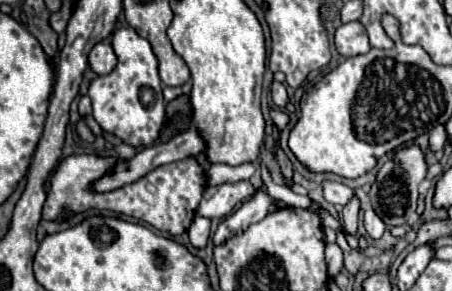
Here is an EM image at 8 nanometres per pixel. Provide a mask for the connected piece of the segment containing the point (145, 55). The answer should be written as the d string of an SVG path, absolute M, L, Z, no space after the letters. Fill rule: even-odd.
M131 27L115 30L113 33L113 49L119 59L117 67L103 77L91 81L89 97L93 101L93 117L101 125L103 131L113 133L123 143L133 147L151 147L159 139L159 131L165 119L165 101L163 101L163 87L157 75L157 57L151 49L151 43L137 35ZM141 87L157 91L157 99L149 105L141 105Z

